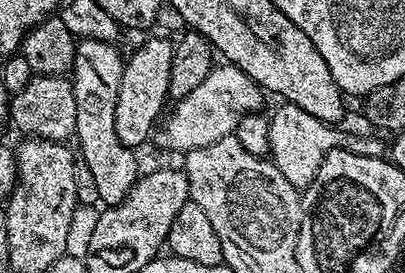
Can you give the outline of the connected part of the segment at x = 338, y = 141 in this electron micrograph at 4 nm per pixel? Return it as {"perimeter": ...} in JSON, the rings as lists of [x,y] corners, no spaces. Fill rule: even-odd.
{"perimeter":[[[283,103],[280,108],[269,117],[268,129],[270,138],[268,139],[269,155],[278,170],[297,190],[307,188],[308,184],[316,177],[326,154],[334,148],[350,150],[354,154],[362,154],[370,157],[385,157],[388,146],[380,140],[379,135],[368,136],[366,134],[356,134],[346,132],[331,124],[322,123],[312,114],[307,114],[306,110],[293,104]]]}

